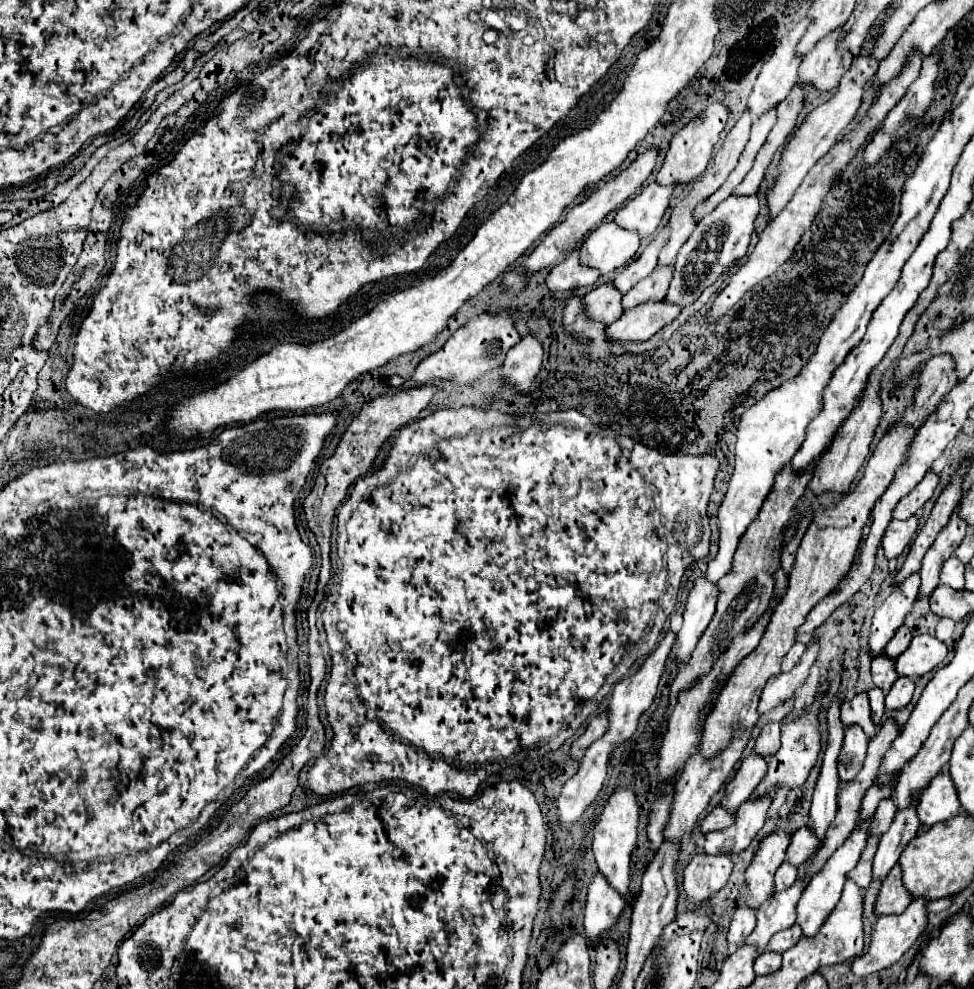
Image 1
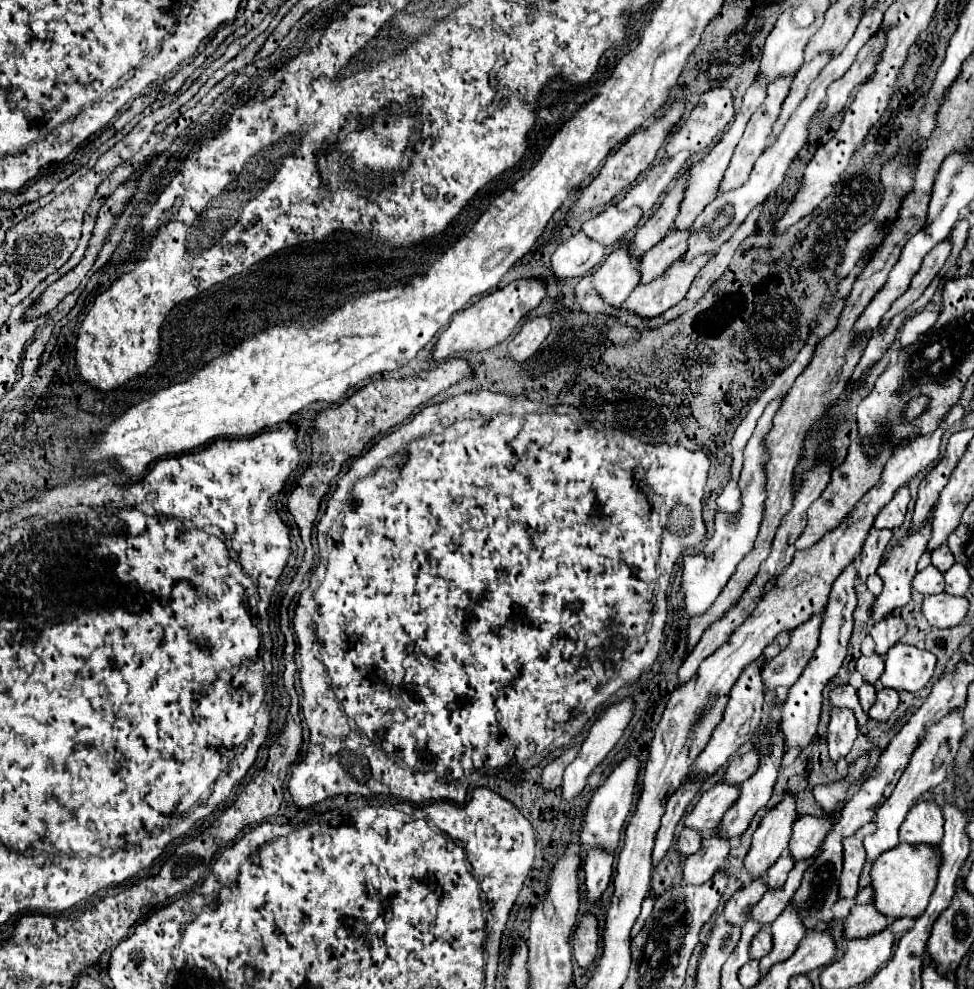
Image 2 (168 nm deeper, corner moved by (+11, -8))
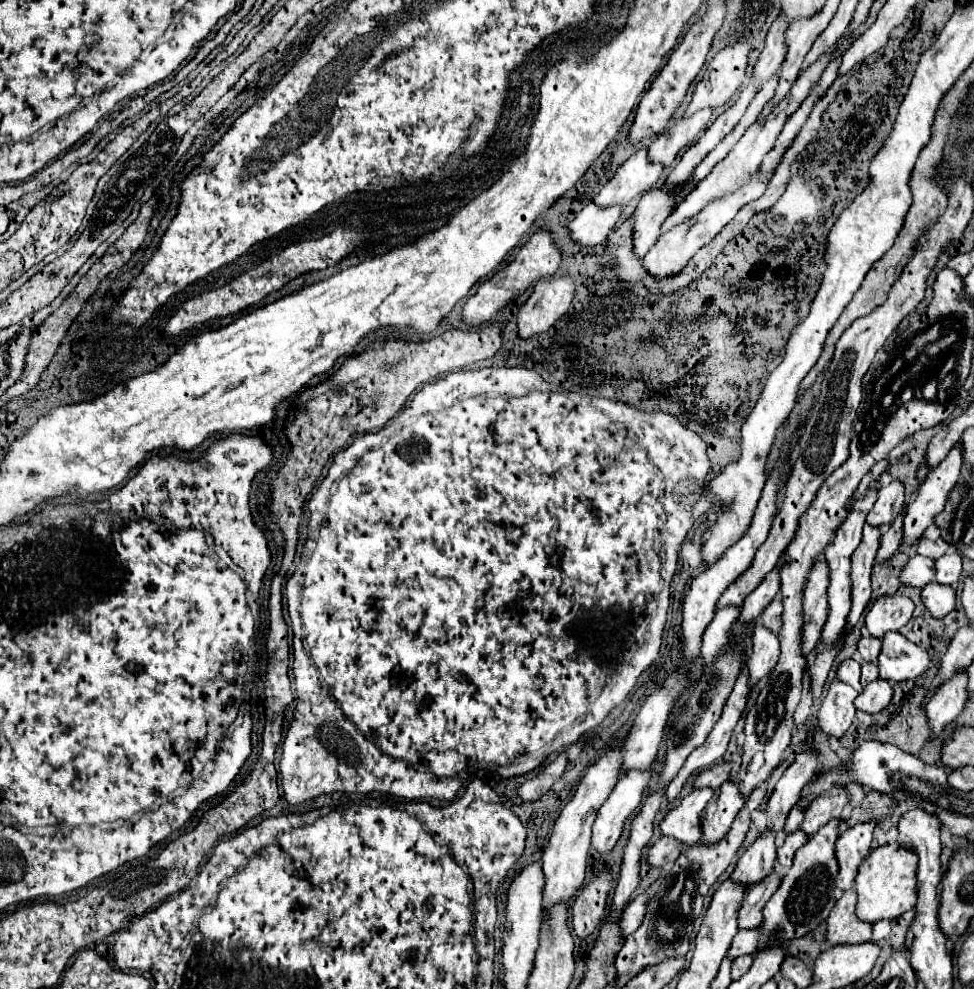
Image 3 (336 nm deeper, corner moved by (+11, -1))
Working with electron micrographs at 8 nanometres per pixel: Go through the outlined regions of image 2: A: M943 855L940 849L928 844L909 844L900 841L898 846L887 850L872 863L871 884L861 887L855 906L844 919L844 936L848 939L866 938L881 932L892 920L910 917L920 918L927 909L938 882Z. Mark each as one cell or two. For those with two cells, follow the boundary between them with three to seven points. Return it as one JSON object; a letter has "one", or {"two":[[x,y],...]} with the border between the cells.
{"A":{"two":[[870,885],[874,889],[874,905],[890,921]]}}

